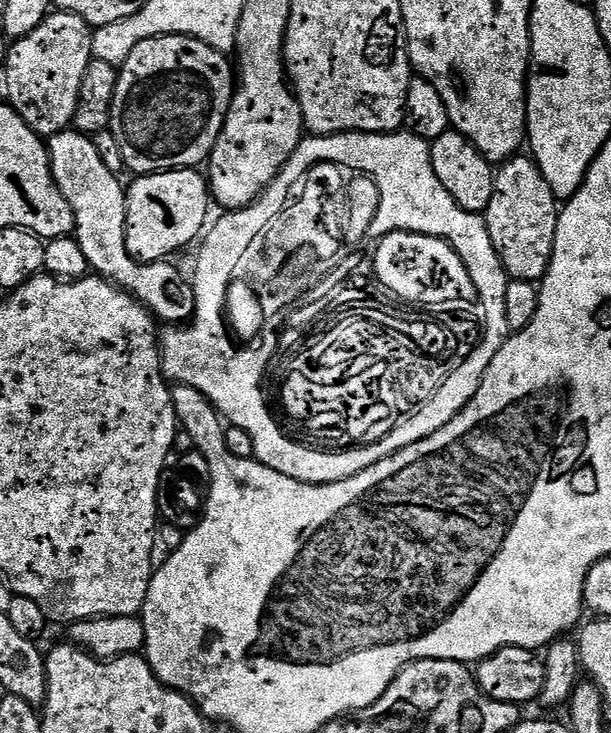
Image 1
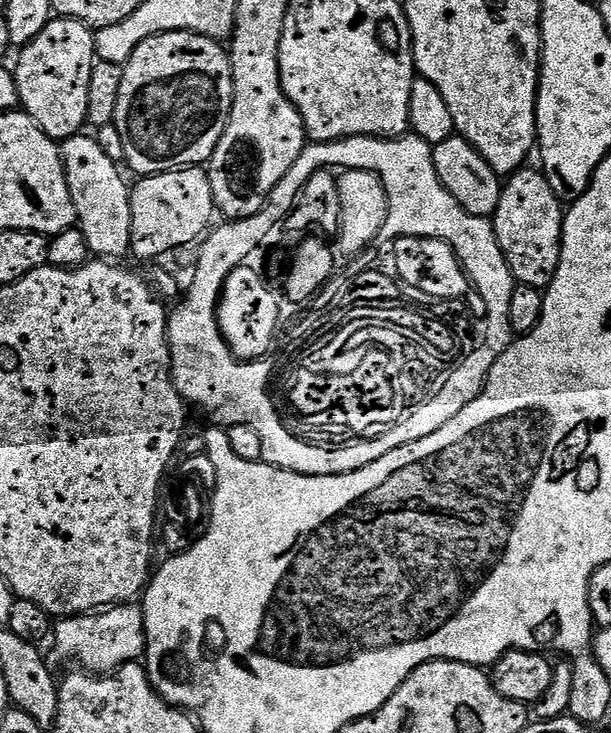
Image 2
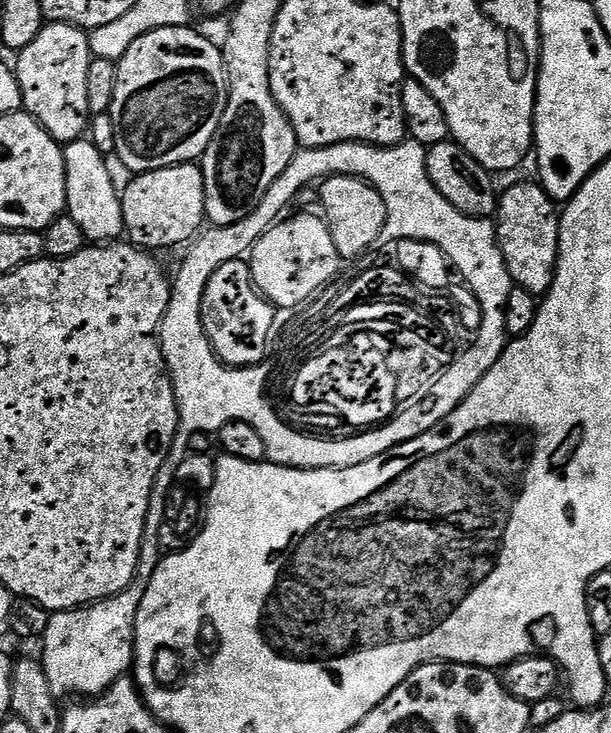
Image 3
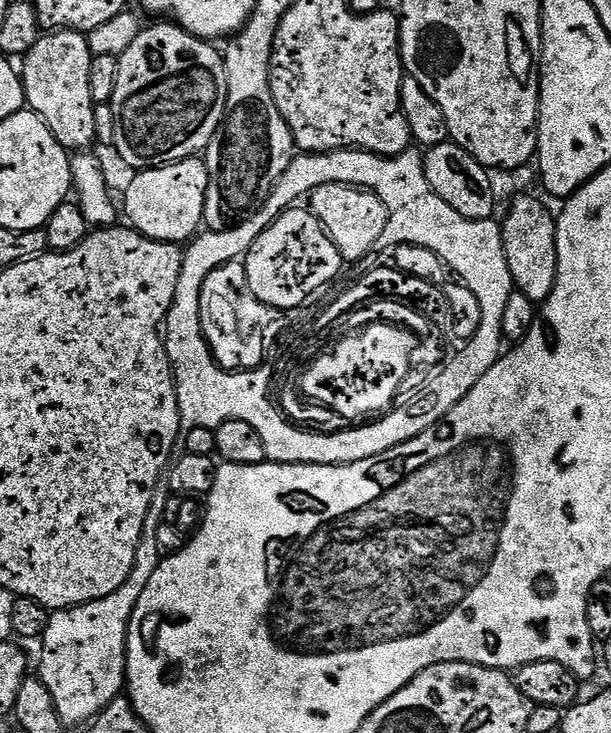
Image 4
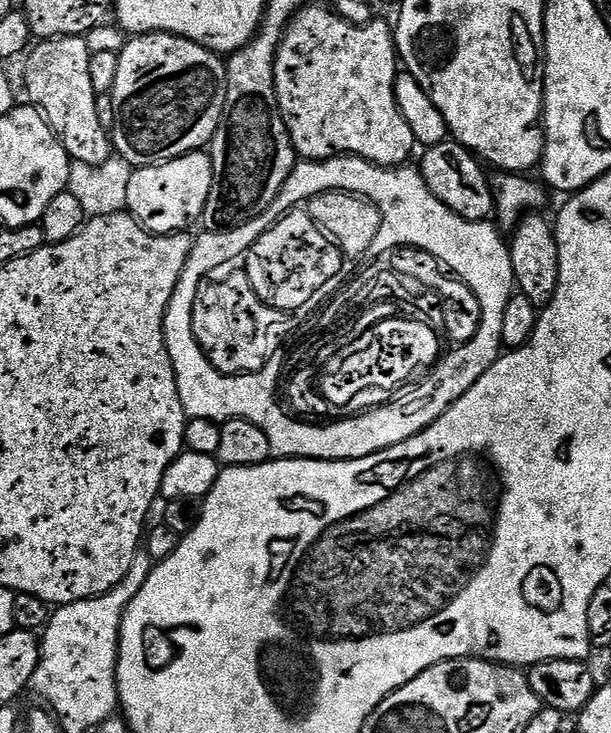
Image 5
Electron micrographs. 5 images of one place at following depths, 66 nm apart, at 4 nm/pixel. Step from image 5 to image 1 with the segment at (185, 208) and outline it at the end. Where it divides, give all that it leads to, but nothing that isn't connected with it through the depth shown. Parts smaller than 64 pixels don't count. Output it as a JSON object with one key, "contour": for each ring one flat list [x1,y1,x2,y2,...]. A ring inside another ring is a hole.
{"contour":[[190,168,149,172,137,175,136,181,127,185,125,240,126,250,133,259,142,264,167,261,179,248,186,247,196,235,199,237,205,231,209,223,210,189,207,179,198,173]]}

